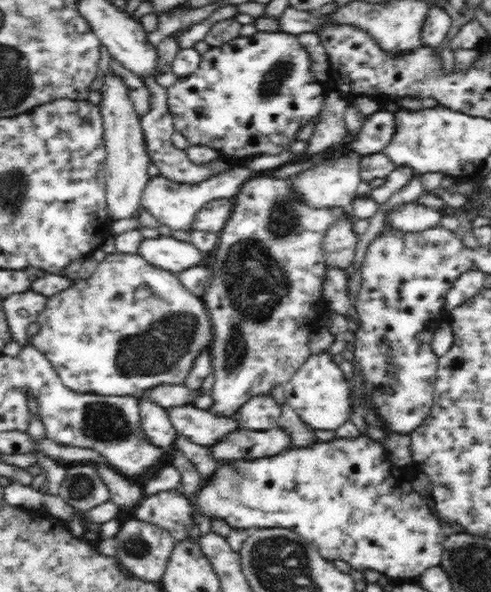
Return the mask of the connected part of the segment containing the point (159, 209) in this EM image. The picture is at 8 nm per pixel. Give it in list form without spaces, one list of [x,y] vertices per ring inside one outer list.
[[[233,166],[227,172],[218,174],[195,184],[179,183],[161,175],[150,178],[145,190],[143,190],[140,206],[145,207],[160,223],[164,231],[191,232],[194,229],[195,219],[202,208],[211,200],[233,199],[242,187],[243,181],[254,175],[255,172],[247,166]]]

